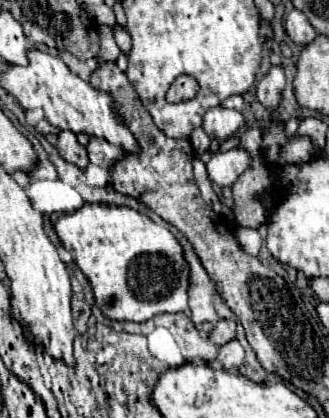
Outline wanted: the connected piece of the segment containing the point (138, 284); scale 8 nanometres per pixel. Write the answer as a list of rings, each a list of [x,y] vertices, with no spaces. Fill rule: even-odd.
[[[84,204],[72,214],[64,214],[54,224],[64,248],[72,254],[78,268],[90,280],[96,304],[112,320],[146,322],[156,314],[182,312],[190,316],[188,308],[188,288],[190,288],[190,266],[184,260],[182,244],[176,236],[158,224],[154,224],[146,214],[140,214],[128,206],[114,204]]]

